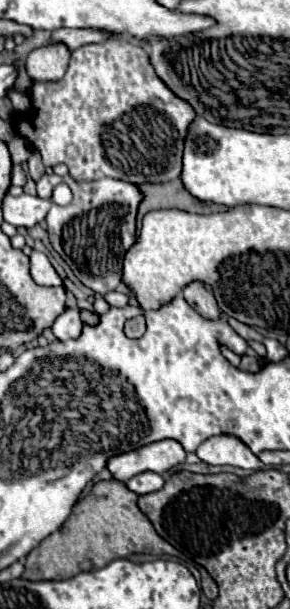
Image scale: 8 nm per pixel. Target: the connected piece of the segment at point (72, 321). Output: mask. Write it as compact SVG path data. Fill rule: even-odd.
M65 309L65 313L57 317L51 329L59 341L67 341L77 339L77 335L81 335L81 327L83 323L79 319L79 309Z

